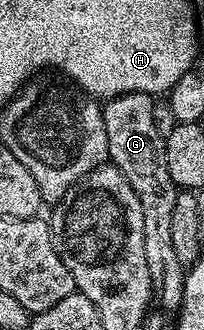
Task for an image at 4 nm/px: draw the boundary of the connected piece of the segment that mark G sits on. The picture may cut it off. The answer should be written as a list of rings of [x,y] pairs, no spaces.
[[[123,93],[121,97],[113,97],[103,102],[104,122],[106,123],[106,139],[108,140],[108,161],[118,167],[126,175],[130,187],[134,187],[134,195],[138,195],[138,203],[142,203],[142,239],[146,246],[146,267],[150,270],[150,283],[154,301],[161,310],[179,310],[184,290],[184,274],[186,267],[174,251],[174,238],[170,236],[176,194],[178,192],[174,179],[170,179],[170,171],[166,167],[165,138],[158,135],[158,127],[154,127],[154,107],[157,102],[150,93]]]

